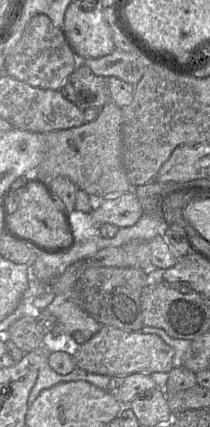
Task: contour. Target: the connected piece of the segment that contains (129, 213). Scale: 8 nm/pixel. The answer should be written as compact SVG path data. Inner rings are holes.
M133 190L118 197L104 199L102 204L90 212L96 226L110 223L119 228L134 225L143 215L143 207Z

